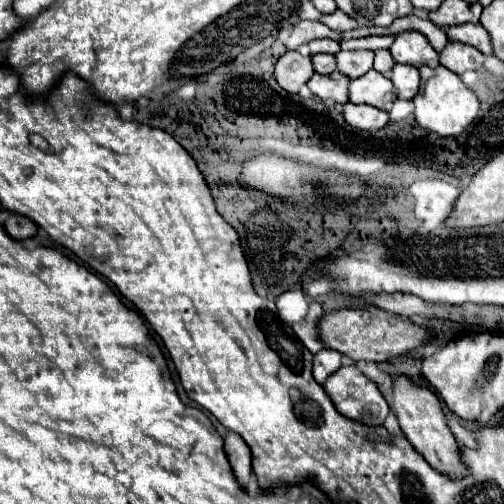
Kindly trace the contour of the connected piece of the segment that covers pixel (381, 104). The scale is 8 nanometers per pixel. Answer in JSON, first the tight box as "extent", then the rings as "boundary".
{"extent":[349,69,395,111],"boundary":[[[371,69],[369,73],[351,81],[349,101],[351,103],[367,103],[377,109],[391,111],[393,101],[395,101],[393,83],[385,75]]]}

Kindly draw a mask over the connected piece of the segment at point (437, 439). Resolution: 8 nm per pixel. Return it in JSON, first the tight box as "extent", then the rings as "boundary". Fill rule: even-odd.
{"extent":[391,377,469,479],"boundary":[[[395,377],[393,391],[391,391],[391,407],[397,415],[399,425],[405,433],[405,437],[409,439],[409,443],[415,447],[417,453],[421,453],[425,457],[425,461],[433,469],[437,469],[439,473],[443,473],[451,479],[459,479],[469,473],[467,467],[463,465],[459,443],[455,441],[451,429],[447,427],[441,403],[433,391],[423,389],[423,387],[415,387],[411,383],[411,379],[407,379],[407,377]]]}

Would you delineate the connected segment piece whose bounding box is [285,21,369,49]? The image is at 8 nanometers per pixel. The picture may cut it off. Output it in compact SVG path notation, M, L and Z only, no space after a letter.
M299 21L299 25L295 25L289 41L285 43L287 49L297 49L303 43L309 43L313 39L321 39L321 37L329 37L335 41L343 41L343 39L353 39L353 37L365 37L369 35L367 29L355 29L355 31L331 31L327 25L323 25L321 21Z

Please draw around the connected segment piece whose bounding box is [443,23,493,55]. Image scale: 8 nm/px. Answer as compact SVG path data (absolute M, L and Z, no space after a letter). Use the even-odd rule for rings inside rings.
M465 23L465 25L447 27L447 29L443 29L443 31L447 33L449 41L473 45L473 47L479 49L483 55L491 55L491 53L493 53L493 47L491 47L491 41L489 41L489 33L483 29L483 25Z

